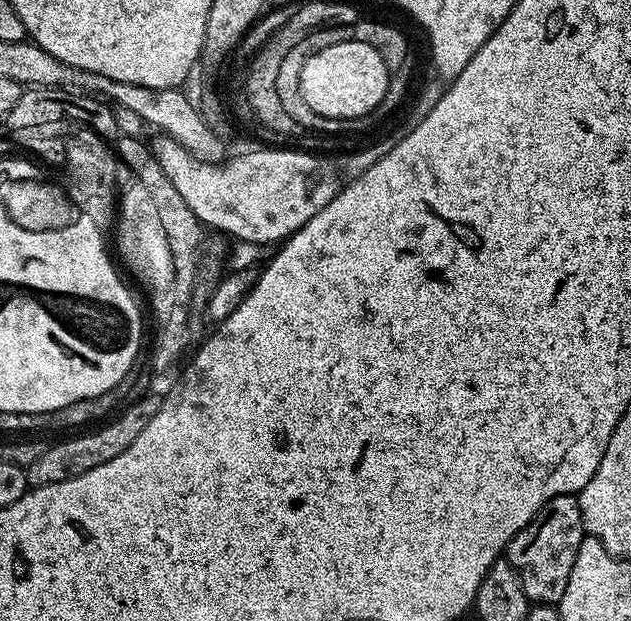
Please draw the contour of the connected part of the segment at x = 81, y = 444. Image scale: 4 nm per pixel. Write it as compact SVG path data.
M146 395L138 399L119 419L111 418L103 422L99 431L90 431L87 435L74 435L71 439L62 439L59 443L51 442L46 452L41 454L30 467L25 468L26 482L30 487L43 487L44 485L56 485L60 481L68 481L72 477L80 477L80 473L88 473L88 469L96 469L96 465L104 465L104 461L112 461L112 457L120 457L140 433L144 433L144 425L156 417L156 413L162 407L163 396Z

